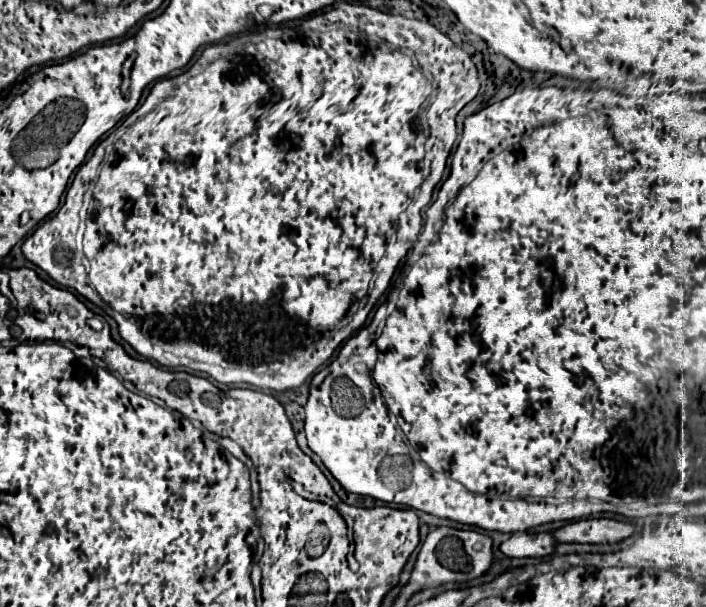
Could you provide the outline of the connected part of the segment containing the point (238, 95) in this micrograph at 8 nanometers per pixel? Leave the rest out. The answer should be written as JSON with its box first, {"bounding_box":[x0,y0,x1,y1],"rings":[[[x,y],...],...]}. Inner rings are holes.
{"bounding_box":[21,4,480,392],"rings":[[[340,4],[340,6],[338,6],[338,8],[336,8],[336,10],[334,10],[334,12],[326,12],[326,14],[320,14],[320,16],[314,16],[314,18],[310,18],[310,20],[308,20],[308,22],[302,22],[302,24],[298,24],[298,26],[278,26],[278,28],[266,28],[266,30],[262,30],[262,32],[254,32],[254,34],[246,34],[246,36],[238,36],[238,38],[234,38],[234,40],[230,40],[230,42],[222,42],[222,44],[212,44],[212,46],[208,46],[208,48],[206,48],[206,50],[204,50],[204,52],[202,52],[202,56],[200,56],[200,58],[198,58],[198,60],[196,60],[196,62],[194,62],[194,66],[192,66],[192,68],[190,68],[190,69],[189,69],[189,70],[188,70],[188,71],[187,71],[187,72],[184,72],[184,74],[180,74],[180,76],[174,76],[174,78],[164,78],[164,79],[162,79],[162,82],[160,82],[160,84],[156,84],[156,86],[154,86],[154,88],[152,88],[152,90],[150,90],[150,94],[148,94],[148,98],[146,98],[146,100],[144,100],[144,104],[142,104],[142,106],[140,106],[140,108],[136,108],[136,110],[134,110],[134,112],[132,112],[132,114],[130,114],[130,116],[128,116],[128,118],[126,118],[126,120],[124,120],[124,124],[122,124],[122,126],[120,126],[120,128],[118,128],[118,130],[116,130],[116,132],[114,132],[114,134],[112,134],[112,136],[108,136],[108,138],[106,138],[106,140],[104,140],[104,142],[100,142],[100,143],[99,143],[99,144],[98,144],[98,148],[100,148],[100,154],[94,154],[94,156],[92,156],[92,159],[96,159],[96,161],[100,161],[100,164],[98,164],[98,177],[97,177],[97,179],[96,179],[96,181],[95,181],[95,182],[92,182],[92,183],[90,183],[90,184],[83,184],[83,183],[82,183],[82,181],[81,181],[81,180],[76,180],[76,179],[74,179],[74,181],[73,181],[73,183],[72,183],[72,185],[71,185],[71,186],[70,186],[70,188],[69,188],[69,189],[68,189],[68,192],[67,192],[67,195],[66,195],[66,200],[65,200],[65,204],[64,204],[64,205],[63,205],[63,207],[62,207],[62,208],[61,208],[61,209],[59,209],[59,210],[58,210],[58,212],[56,212],[56,214],[54,214],[54,216],[52,216],[52,218],[48,218],[48,220],[44,220],[44,222],[42,222],[42,224],[40,224],[40,226],[38,226],[38,230],[36,230],[36,232],[34,232],[34,234],[32,234],[32,236],[28,236],[28,238],[26,238],[26,242],[24,242],[24,244],[22,244],[22,247],[21,247],[21,248],[22,248],[22,252],[24,252],[24,256],[26,256],[26,258],[28,258],[28,260],[30,260],[30,262],[34,262],[34,264],[36,264],[36,266],[40,266],[40,268],[42,268],[42,270],[44,270],[44,272],[46,272],[46,274],[48,274],[48,276],[50,276],[50,278],[52,278],[52,280],[54,280],[54,282],[58,282],[58,284],[62,284],[62,286],[70,286],[70,288],[74,288],[74,290],[76,290],[76,292],[80,292],[80,294],[82,294],[82,296],[86,296],[86,298],[88,298],[88,300],[90,300],[90,302],[94,302],[94,304],[96,304],[96,306],[100,306],[100,308],[102,308],[102,310],[104,310],[104,312],[106,312],[106,314],[108,314],[108,316],[112,316],[112,318],[114,318],[114,320],[116,320],[116,322],[118,322],[118,330],[120,330],[120,336],[122,336],[122,338],[124,338],[124,340],[126,340],[126,342],[128,342],[128,344],[130,344],[130,346],[132,346],[132,348],[136,348],[136,346],[138,346],[138,344],[152,344],[152,345],[151,345],[151,346],[152,346],[152,347],[153,347],[153,355],[152,355],[152,359],[148,359],[148,360],[151,360],[151,361],[154,361],[154,362],[157,362],[157,363],[158,363],[158,364],[159,364],[159,365],[160,365],[160,366],[162,366],[162,367],[165,367],[165,368],[168,368],[168,369],[175,369],[175,368],[178,368],[178,367],[180,367],[180,366],[184,366],[184,367],[185,367],[185,368],[186,368],[186,369],[187,369],[187,370],[189,370],[189,371],[190,371],[190,372],[193,372],[193,373],[198,373],[198,372],[201,372],[201,373],[206,373],[206,374],[207,374],[207,376],[209,376],[209,377],[212,377],[212,378],[214,378],[214,380],[216,380],[216,382],[220,382],[220,384],[240,384],[240,382],[244,382],[244,384],[254,384],[254,386],[258,386],[258,388],[270,388],[270,389],[266,389],[266,390],[268,390],[268,391],[270,391],[270,390],[278,390],[278,392],[282,392],[282,390],[290,390],[290,388],[298,388],[298,386],[300,386],[300,384],[302,384],[302,382],[305,382],[305,381],[306,381],[306,378],[308,378],[308,377],[310,377],[310,376],[312,376],[312,374],[314,374],[314,372],[316,372],[316,368],[318,368],[318,366],[320,366],[320,364],[324,364],[324,363],[326,363],[326,362],[327,362],[327,360],[328,360],[328,359],[329,359],[329,358],[330,358],[330,356],[332,356],[332,354],[333,354],[333,352],[334,352],[334,350],[336,350],[336,348],[338,348],[338,346],[340,346],[340,344],[342,344],[342,342],[344,342],[344,340],[346,340],[346,338],[350,338],[350,336],[352,336],[352,334],[354,334],[354,332],[356,332],[356,330],[360,330],[360,328],[362,328],[362,327],[363,327],[363,326],[364,326],[364,325],[365,325],[365,322],[366,322],[366,320],[367,320],[367,317],[368,317],[368,315],[369,315],[369,314],[370,314],[370,310],[372,310],[372,308],[374,308],[374,304],[376,304],[376,302],[378,302],[378,298],[380,298],[380,296],[382,296],[382,294],[384,294],[384,292],[386,292],[386,290],[388,290],[388,286],[390,286],[390,280],[392,280],[392,277],[393,277],[393,274],[394,274],[394,273],[395,273],[395,271],[396,271],[396,269],[397,269],[397,268],[398,268],[398,265],[399,265],[399,263],[400,263],[400,262],[401,262],[401,260],[402,260],[402,258],[404,258],[404,256],[406,256],[406,254],[407,254],[407,253],[408,253],[408,251],[409,251],[409,250],[410,250],[410,248],[412,248],[412,244],[414,244],[414,240],[416,240],[416,236],[419,236],[419,234],[420,234],[420,232],[421,232],[421,229],[422,229],[422,214],[421,214],[421,210],[422,210],[422,208],[424,208],[424,206],[426,206],[426,204],[428,204],[428,202],[430,202],[430,198],[432,198],[432,193],[433,193],[433,190],[434,190],[434,188],[436,188],[436,184],[438,184],[438,183],[439,183],[439,182],[440,182],[440,181],[441,181],[441,179],[442,179],[442,176],[443,176],[443,173],[444,173],[444,170],[445,170],[445,168],[446,168],[446,164],[447,164],[447,159],[448,159],[448,157],[449,157],[449,155],[450,155],[450,153],[451,153],[451,150],[452,150],[452,146],[454,146],[454,142],[456,142],[456,124],[454,124],[454,118],[456,118],[456,114],[458,114],[458,112],[460,112],[460,110],[462,110],[462,108],[464,108],[464,106],[466,106],[466,104],[468,104],[468,102],[470,102],[470,100],[472,100],[472,98],[474,98],[474,96],[476,96],[476,94],[478,94],[478,90],[480,90],[480,82],[478,82],[478,72],[476,72],[476,66],[474,66],[474,62],[472,62],[472,60],[470,60],[470,56],[468,56],[468,54],[466,54],[466,52],[464,52],[464,50],[460,50],[460,48],[458,48],[458,46],[456,46],[456,44],[454,44],[454,42],[452,42],[452,40],[450,40],[450,38],[448,38],[448,36],[444,36],[444,34],[442,34],[442,32],[440,32],[440,30],[438,30],[438,28],[436,28],[436,26],[432,26],[432,24],[428,24],[428,22],[420,22],[420,20],[410,20],[410,18],[404,18],[404,16],[394,16],[394,14],[391,14],[391,13],[389,13],[389,12],[383,12],[383,11],[380,11],[380,10],[378,10],[378,9],[374,9],[374,8],[370,8],[370,6],[362,6],[362,4]],[[322,22],[326,22],[326,26],[324,26],[324,28],[322,28],[322,26],[316,26],[316,24],[322,24]],[[398,156],[408,156],[408,158],[418,158],[418,160],[410,160],[410,164],[408,164],[408,166],[400,166],[400,164],[398,164]],[[87,193],[96,193],[96,194],[94,194],[94,196],[92,196],[92,206],[90,206],[90,199],[88,199],[88,195],[87,195]],[[394,226],[396,226],[396,232],[394,232],[394,234],[392,234],[392,236],[390,236],[390,238],[388,238],[388,242],[387,242],[387,244],[386,244],[386,234],[388,234],[388,232],[392,232],[392,228],[394,228]],[[356,302],[358,302],[358,306],[360,306],[360,307],[359,307],[359,309],[358,309],[358,310],[357,310],[357,311],[356,311],[356,312],[355,312],[355,313],[354,313],[354,314],[353,314],[353,318],[348,318],[348,316],[350,316],[350,310],[352,310],[352,306],[354,306],[354,304],[356,304]]]}

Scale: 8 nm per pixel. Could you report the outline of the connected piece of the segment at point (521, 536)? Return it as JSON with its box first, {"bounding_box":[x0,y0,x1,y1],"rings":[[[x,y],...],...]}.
{"bounding_box":[500,532,554,558],"rings":[[[516,532],[500,544],[500,550],[510,558],[536,558],[552,554],[554,540],[546,532]]]}

